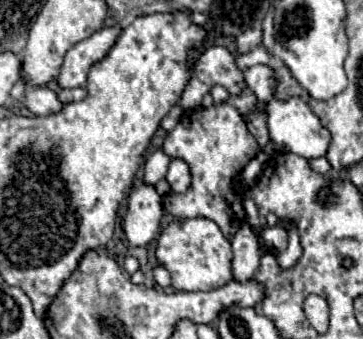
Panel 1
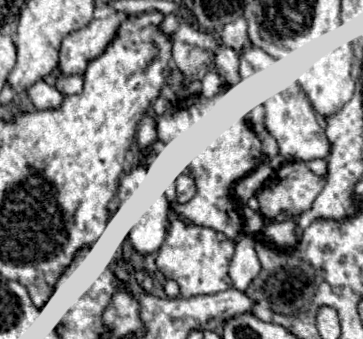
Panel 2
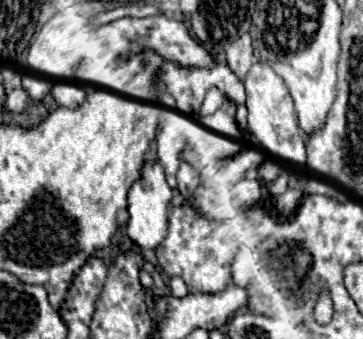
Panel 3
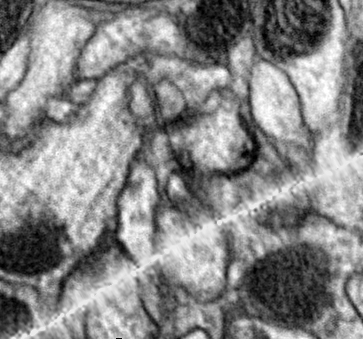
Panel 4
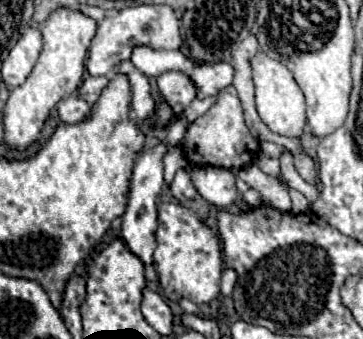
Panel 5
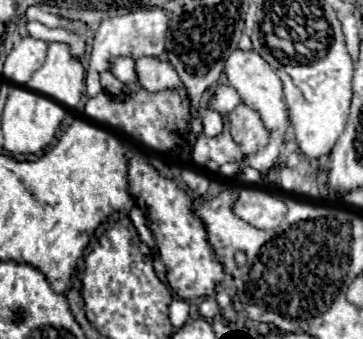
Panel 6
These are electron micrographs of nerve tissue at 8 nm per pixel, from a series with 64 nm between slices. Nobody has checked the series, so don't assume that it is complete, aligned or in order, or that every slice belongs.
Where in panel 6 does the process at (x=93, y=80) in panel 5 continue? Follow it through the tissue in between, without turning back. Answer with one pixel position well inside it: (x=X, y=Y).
(x=147, y=127)

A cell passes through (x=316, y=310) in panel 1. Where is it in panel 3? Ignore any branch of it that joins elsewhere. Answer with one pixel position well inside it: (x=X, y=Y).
(x=323, y=309)

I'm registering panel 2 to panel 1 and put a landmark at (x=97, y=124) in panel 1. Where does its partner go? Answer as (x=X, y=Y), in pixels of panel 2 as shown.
(x=89, y=115)

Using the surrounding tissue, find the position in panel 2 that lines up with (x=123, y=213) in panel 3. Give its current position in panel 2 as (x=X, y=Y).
(x=110, y=208)

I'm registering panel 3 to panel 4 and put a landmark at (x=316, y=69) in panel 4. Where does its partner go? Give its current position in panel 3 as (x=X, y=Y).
(x=312, y=73)

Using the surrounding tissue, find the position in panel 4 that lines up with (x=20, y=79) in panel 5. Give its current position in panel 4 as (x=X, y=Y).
(x=16, y=81)

